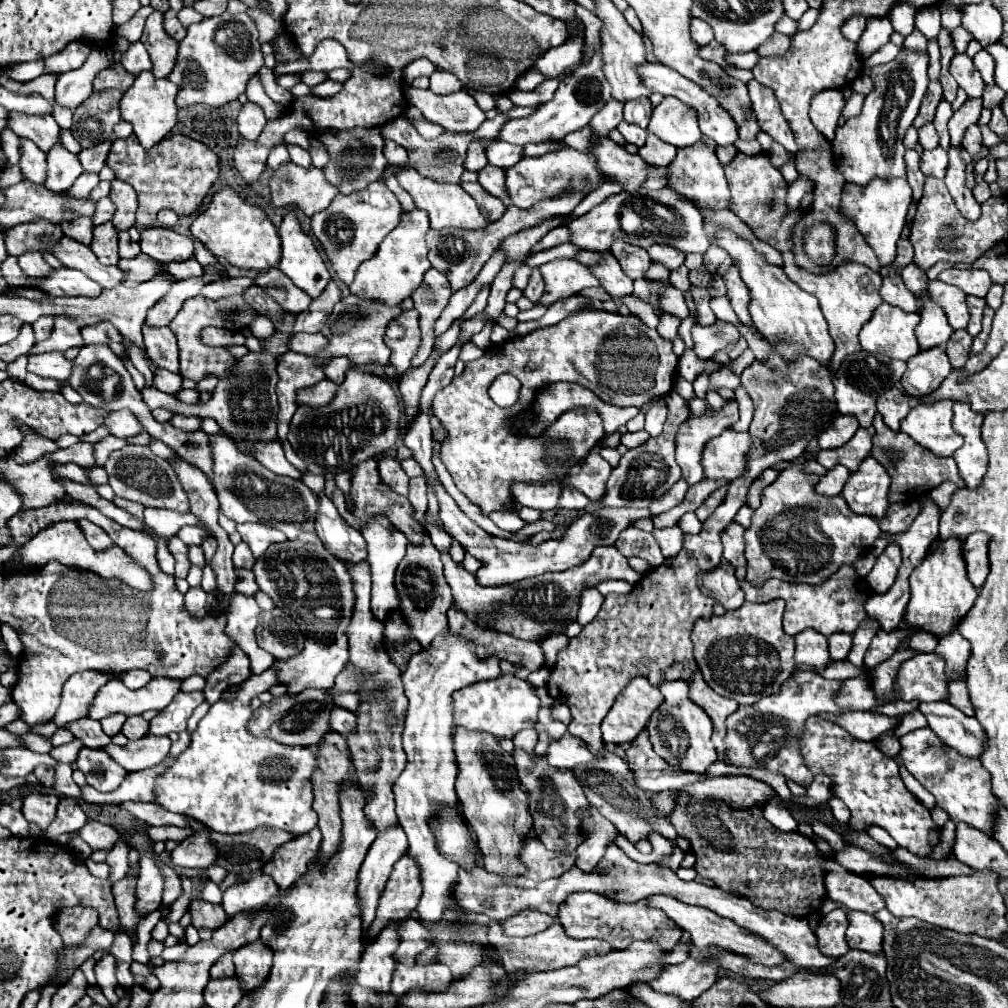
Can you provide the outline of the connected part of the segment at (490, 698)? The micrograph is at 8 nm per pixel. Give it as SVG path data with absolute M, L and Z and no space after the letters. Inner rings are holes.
M500 674L494 680L474 682L470 686L464 686L462 690L454 692L454 726L464 726L468 730L486 730L486 732L494 734L496 738L502 738L502 736L512 738L516 732L536 726L538 708L540 708L538 694L534 694L534 686L530 682L526 682L514 674Z

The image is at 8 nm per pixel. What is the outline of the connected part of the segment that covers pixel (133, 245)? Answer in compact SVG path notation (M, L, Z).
M120 232L120 258L136 258L140 254L140 246L138 242L132 242L128 232Z

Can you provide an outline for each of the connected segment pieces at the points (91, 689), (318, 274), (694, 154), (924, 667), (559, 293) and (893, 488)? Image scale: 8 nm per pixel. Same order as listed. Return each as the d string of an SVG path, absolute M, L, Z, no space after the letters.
M84 670L72 674L62 688L62 704L54 716L54 722L58 726L64 726L66 722L86 716L86 706L92 702L90 698L94 698L98 688L104 686L106 682L108 676L98 670Z
M290 210L278 228L282 240L282 258L278 268L292 278L292 282L316 298L330 280L326 264L314 246L314 240L302 232L300 220Z
M700 140L694 146L680 148L674 162L670 162L664 168L666 168L666 186L686 196L700 210L704 220L710 214L714 214L714 210L730 210L730 190L724 178L724 170L716 158L714 140Z
M934 652L916 654L902 662L898 670L898 684L902 688L902 700L906 702L940 702L950 696L946 662Z
M560 258L540 266L542 278L546 282L546 292L542 296L542 304L552 304L566 296L576 294L578 290L600 286L598 278L594 276L592 268L574 260L574 258Z
M882 416L874 418L874 428L876 428L876 436L874 436L874 446L872 446L872 458L876 458L890 474L892 484L890 484L890 502L914 502L916 498L920 498L922 494L930 492L934 486L942 484L944 480L952 480L956 482L960 488L964 488L960 476L958 476L958 468L952 456L942 458L936 456L934 452L922 448L920 444L916 444L908 434L904 432L894 432L890 430L884 422Z

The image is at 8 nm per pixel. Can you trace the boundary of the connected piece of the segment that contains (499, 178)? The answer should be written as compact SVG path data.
M486 166L478 172L478 182L482 184L482 188L486 192L490 192L492 196L500 198L504 202L504 206L510 206L510 198L506 194L506 186L504 186L504 170L496 168L496 166Z

